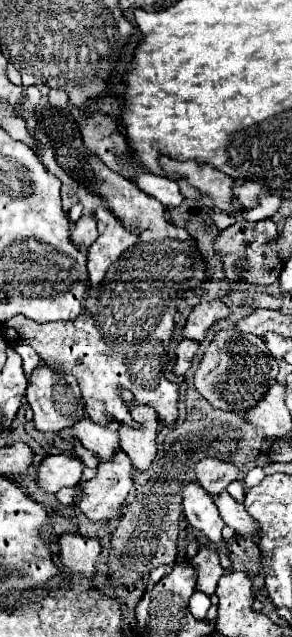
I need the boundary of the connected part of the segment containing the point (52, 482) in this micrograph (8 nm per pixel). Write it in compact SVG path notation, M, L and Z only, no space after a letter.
M48 455L36 473L36 483L46 493L56 493L62 487L76 487L80 481L84 465L74 455Z

